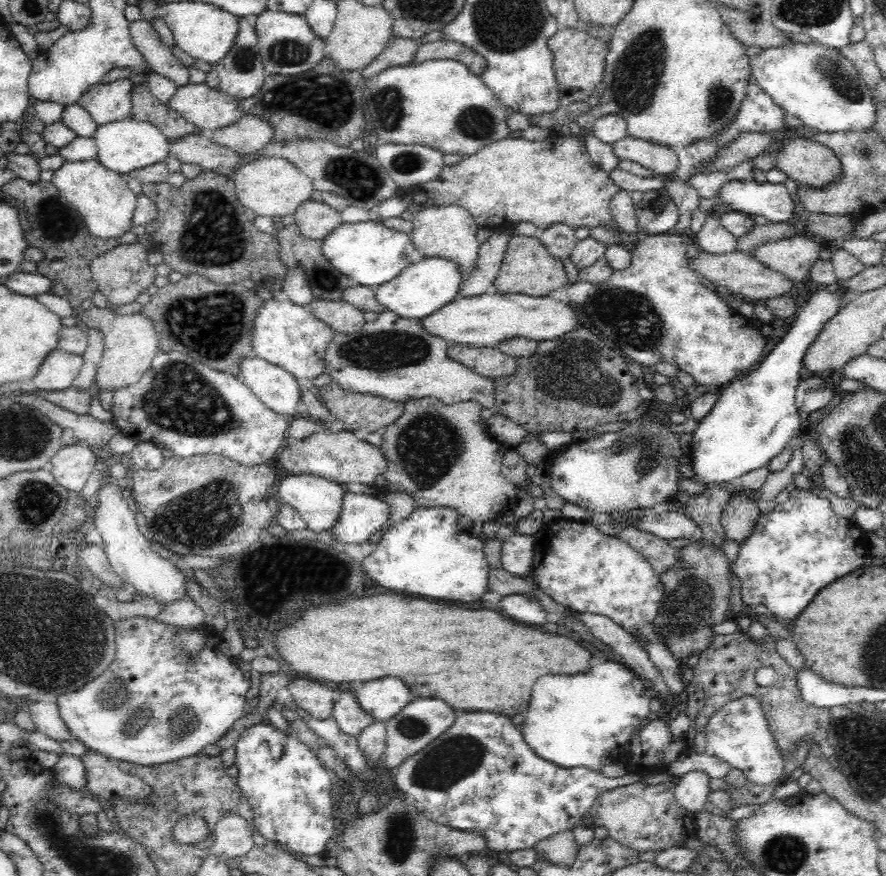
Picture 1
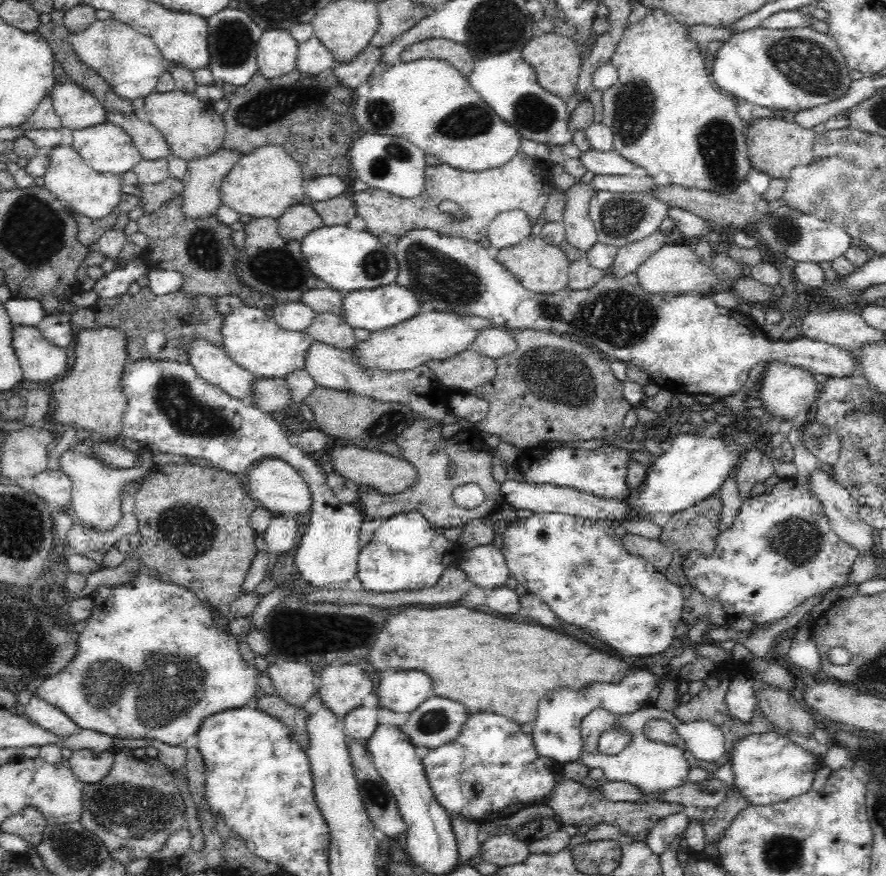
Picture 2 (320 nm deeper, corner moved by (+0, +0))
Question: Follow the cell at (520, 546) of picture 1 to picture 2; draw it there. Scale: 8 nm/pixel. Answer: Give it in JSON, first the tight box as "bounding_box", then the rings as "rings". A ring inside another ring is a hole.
{"bounding_box":[456,544,510,589],"rings":[[[491,544],[461,551],[456,565],[466,573],[466,580],[481,589],[504,587],[510,575],[500,549]]]}

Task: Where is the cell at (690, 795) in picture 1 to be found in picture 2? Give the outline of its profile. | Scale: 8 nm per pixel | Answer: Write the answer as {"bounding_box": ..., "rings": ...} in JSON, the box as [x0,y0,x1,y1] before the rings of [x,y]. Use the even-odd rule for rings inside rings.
{"bounding_box":[645,811,688,856],"rings":[[[682,811],[660,819],[658,824],[648,830],[645,844],[654,854],[660,856],[669,850],[677,837],[682,836],[686,824],[688,824],[688,817]]]}

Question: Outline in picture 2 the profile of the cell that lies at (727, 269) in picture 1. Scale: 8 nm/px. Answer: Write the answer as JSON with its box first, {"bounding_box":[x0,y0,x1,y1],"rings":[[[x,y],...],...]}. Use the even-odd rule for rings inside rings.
{"bounding_box":[634,240,722,295],"rings":[[[685,240],[673,245],[662,246],[634,274],[639,278],[639,286],[648,294],[684,295],[705,293],[712,286],[719,285],[719,282],[722,281],[712,271],[711,265],[703,264],[699,260],[691,245]]]}

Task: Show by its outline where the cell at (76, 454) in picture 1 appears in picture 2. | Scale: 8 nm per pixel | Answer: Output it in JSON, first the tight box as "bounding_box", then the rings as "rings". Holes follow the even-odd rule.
{"bounding_box":[33,469,72,506],"rings":[[[46,469],[44,472],[33,477],[34,494],[40,494],[40,499],[46,502],[56,502],[58,506],[64,506],[70,502],[72,482],[66,474],[58,470]]]}

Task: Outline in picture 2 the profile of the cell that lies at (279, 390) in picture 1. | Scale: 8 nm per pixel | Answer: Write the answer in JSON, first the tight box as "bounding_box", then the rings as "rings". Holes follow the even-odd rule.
{"bounding_box":[186,338,258,402],"rings":[[[192,338],[186,346],[187,364],[200,378],[212,386],[219,386],[233,399],[243,402],[254,397],[254,382],[258,378],[237,366],[220,347],[203,338]]]}

